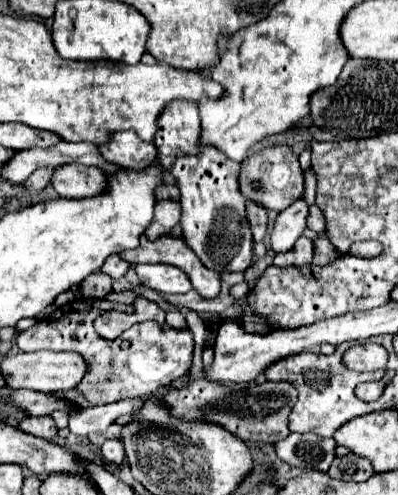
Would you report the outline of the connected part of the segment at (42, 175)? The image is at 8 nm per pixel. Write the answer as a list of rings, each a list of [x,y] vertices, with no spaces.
[[[40,167],[38,171],[34,171],[30,175],[30,179],[24,183],[24,187],[28,189],[28,193],[38,193],[42,191],[48,183],[50,183],[50,173],[54,171],[51,167]]]

